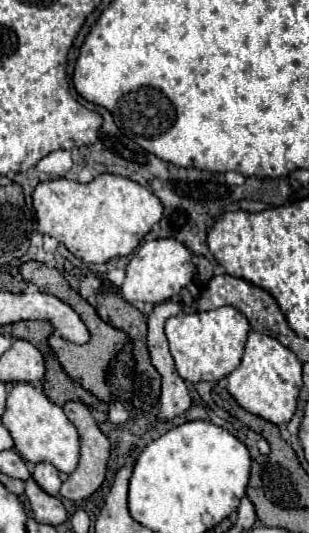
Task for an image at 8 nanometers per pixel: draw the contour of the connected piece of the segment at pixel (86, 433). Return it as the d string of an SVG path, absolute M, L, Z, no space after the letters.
M69 401L69 403L63 405L63 411L65 411L67 419L69 419L69 421L77 427L77 431L79 431L81 455L79 455L79 465L77 465L77 469L75 469L75 471L69 475L69 479L61 485L61 491L59 491L59 493L61 493L63 499L79 501L79 499L87 499L89 495L93 495L93 493L101 487L101 483L103 483L103 479L105 479L107 457L109 457L111 445L109 445L109 439L99 431L99 427L97 427L93 415L89 413L89 409L87 409L83 403L79 403L79 401Z

